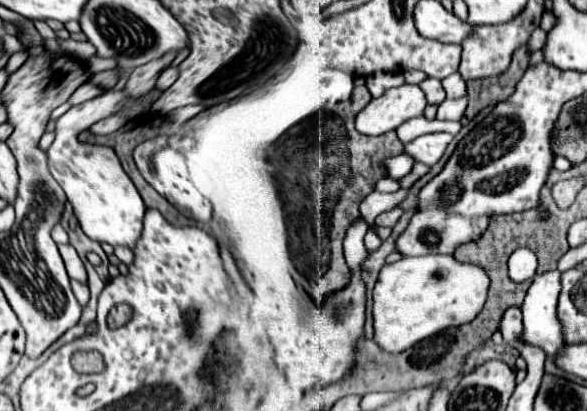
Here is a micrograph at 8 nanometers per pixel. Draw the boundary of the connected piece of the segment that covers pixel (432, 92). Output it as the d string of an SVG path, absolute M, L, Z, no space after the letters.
M427 77L425 81L419 83L419 87L421 87L423 93L427 95L427 103L437 103L437 105L439 105L439 103L445 99L445 91L443 91L439 79Z

